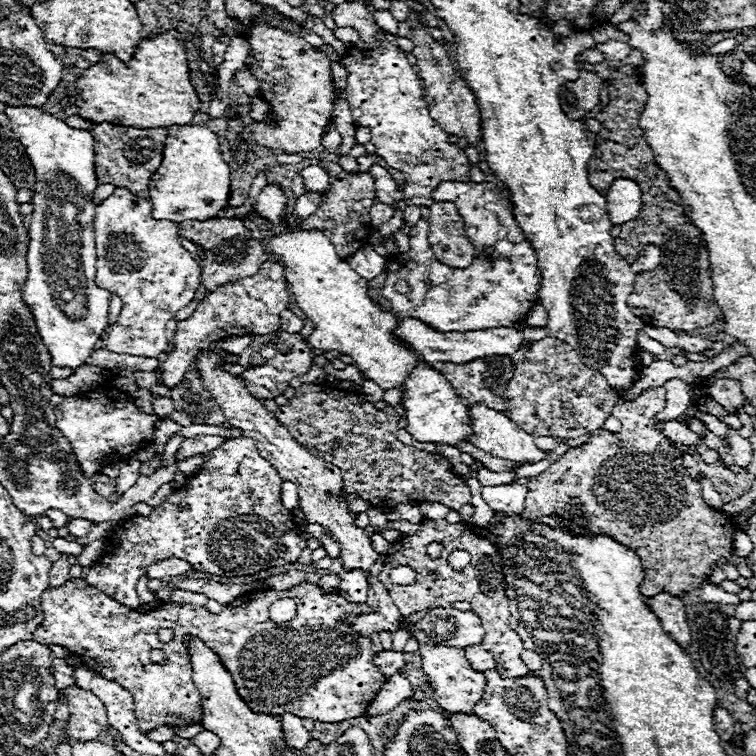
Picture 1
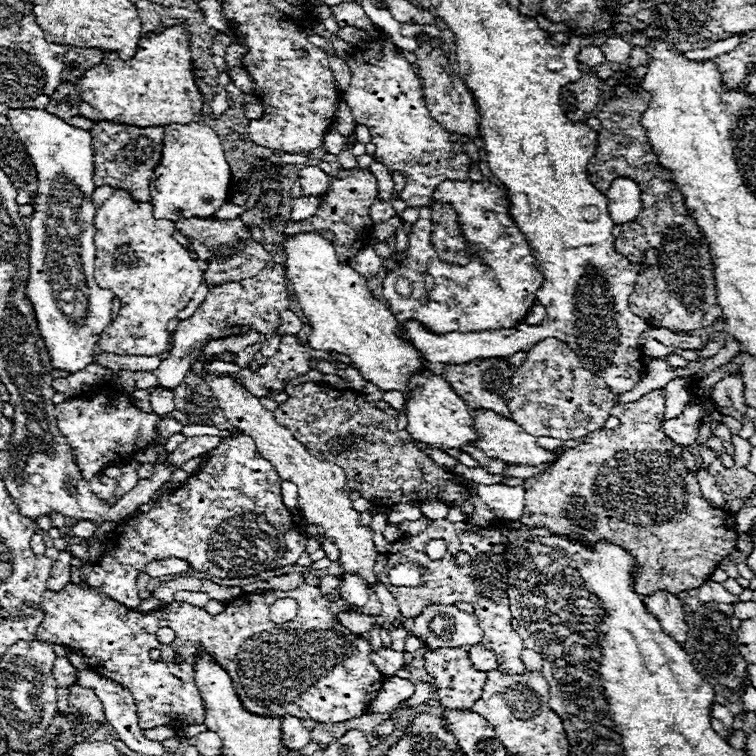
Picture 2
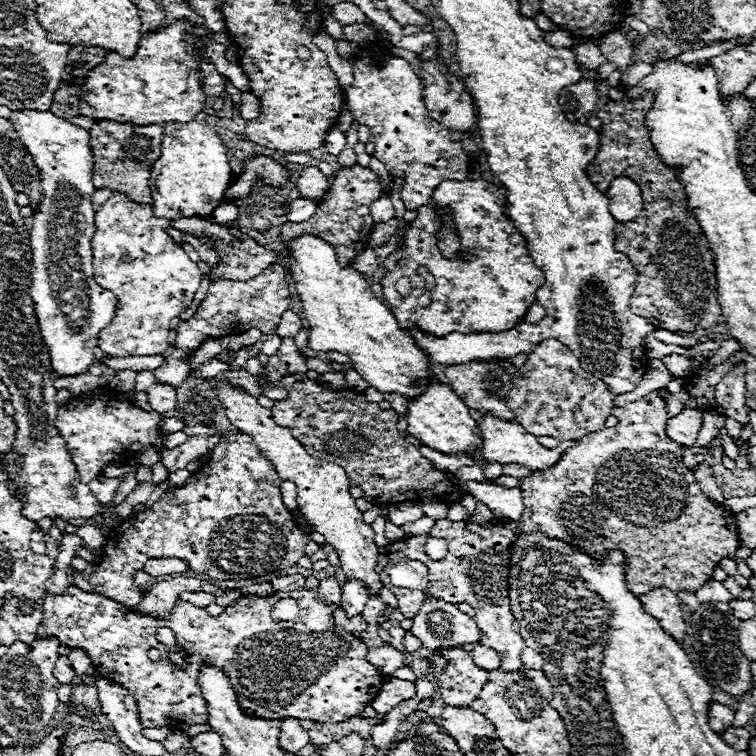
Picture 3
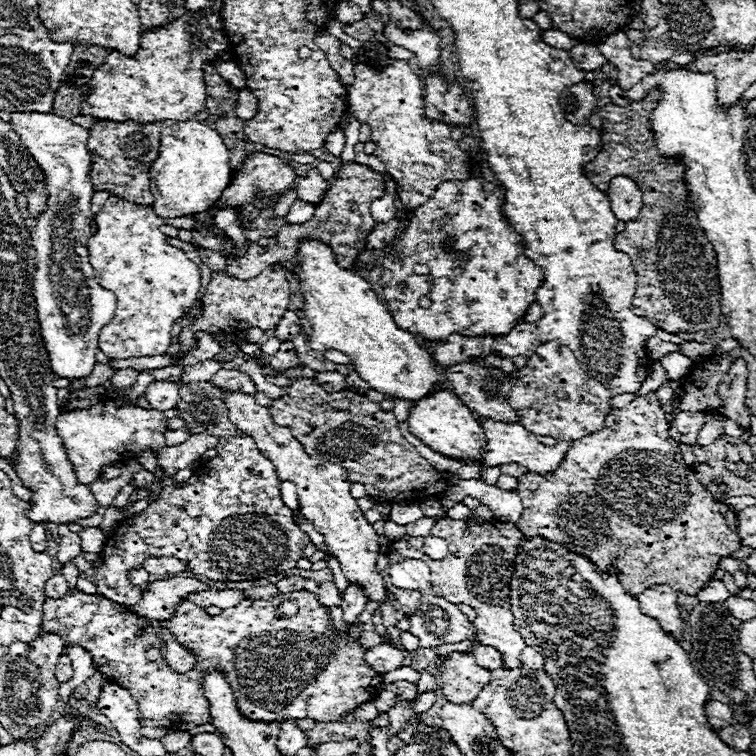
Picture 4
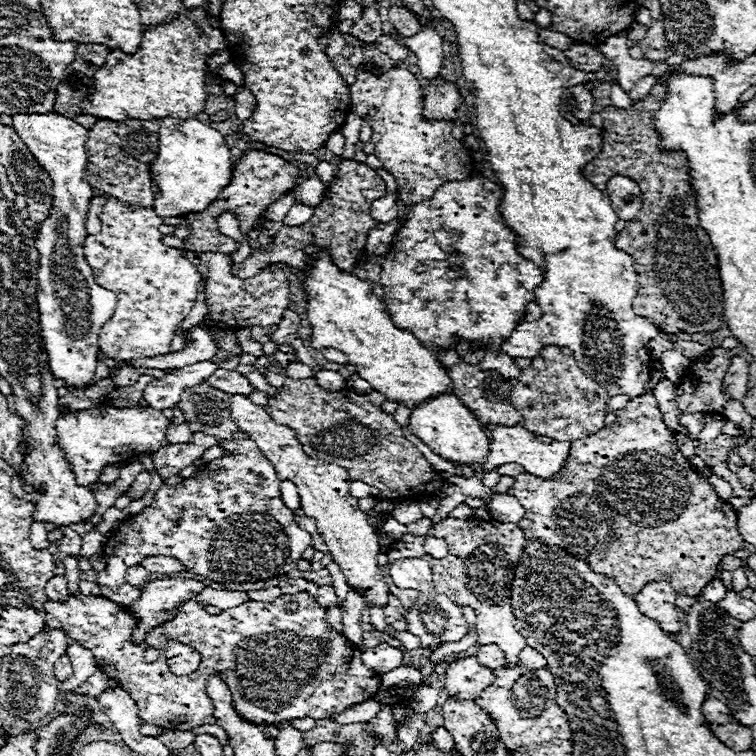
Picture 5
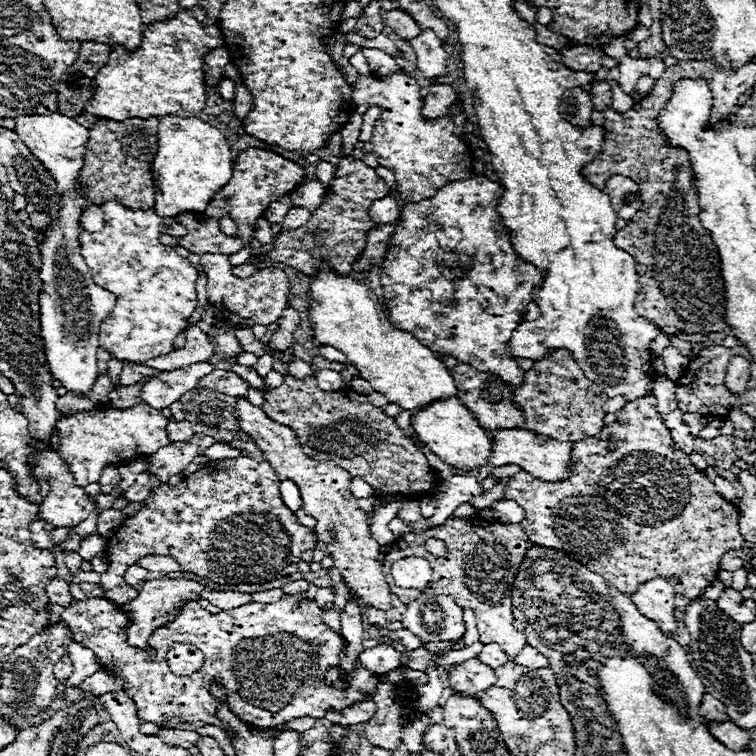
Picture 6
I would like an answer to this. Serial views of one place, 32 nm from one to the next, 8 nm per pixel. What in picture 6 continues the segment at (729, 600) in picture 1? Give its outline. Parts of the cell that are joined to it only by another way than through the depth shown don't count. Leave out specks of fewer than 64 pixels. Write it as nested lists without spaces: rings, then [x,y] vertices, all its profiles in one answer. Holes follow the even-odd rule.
[[[717,579],[704,590],[702,597],[717,601],[722,596],[724,588],[725,586],[722,584],[722,582]]]

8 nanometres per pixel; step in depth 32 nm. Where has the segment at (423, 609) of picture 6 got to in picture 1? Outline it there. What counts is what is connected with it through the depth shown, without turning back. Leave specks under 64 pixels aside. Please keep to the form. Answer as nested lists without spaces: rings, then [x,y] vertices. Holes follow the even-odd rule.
[[[432,608],[432,612],[416,622],[418,630],[424,630],[440,646],[476,646],[482,644],[484,628],[474,612],[462,612],[456,608]]]

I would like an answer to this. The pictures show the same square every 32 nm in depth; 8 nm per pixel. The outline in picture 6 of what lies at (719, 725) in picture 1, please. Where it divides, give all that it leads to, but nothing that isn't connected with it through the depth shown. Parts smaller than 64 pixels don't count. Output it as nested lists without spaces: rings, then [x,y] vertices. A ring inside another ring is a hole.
[[[712,694],[704,696],[704,702],[700,704],[700,714],[704,714],[704,718],[708,718],[708,722],[728,722],[728,714],[726,708],[720,700],[716,700]]]

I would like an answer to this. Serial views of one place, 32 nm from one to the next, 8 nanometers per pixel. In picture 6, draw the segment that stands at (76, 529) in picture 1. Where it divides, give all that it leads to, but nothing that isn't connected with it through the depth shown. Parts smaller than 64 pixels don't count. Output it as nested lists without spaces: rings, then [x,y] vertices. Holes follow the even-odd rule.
[[[98,532],[88,534],[86,538],[82,538],[80,556],[82,556],[84,560],[92,560],[94,556],[98,556],[98,554],[104,552],[104,546],[106,546],[106,538],[104,538],[104,536],[100,536]]]

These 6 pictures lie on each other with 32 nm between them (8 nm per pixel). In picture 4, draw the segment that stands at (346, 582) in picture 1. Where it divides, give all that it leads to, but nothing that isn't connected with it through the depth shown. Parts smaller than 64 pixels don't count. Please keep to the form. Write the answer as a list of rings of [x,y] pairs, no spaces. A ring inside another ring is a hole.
[[[356,582],[348,584],[348,588],[344,590],[344,596],[342,596],[342,604],[340,604],[340,608],[344,610],[344,620],[352,622],[354,618],[358,618],[360,612],[364,610],[366,602],[368,602],[368,598],[366,598],[362,586]]]

